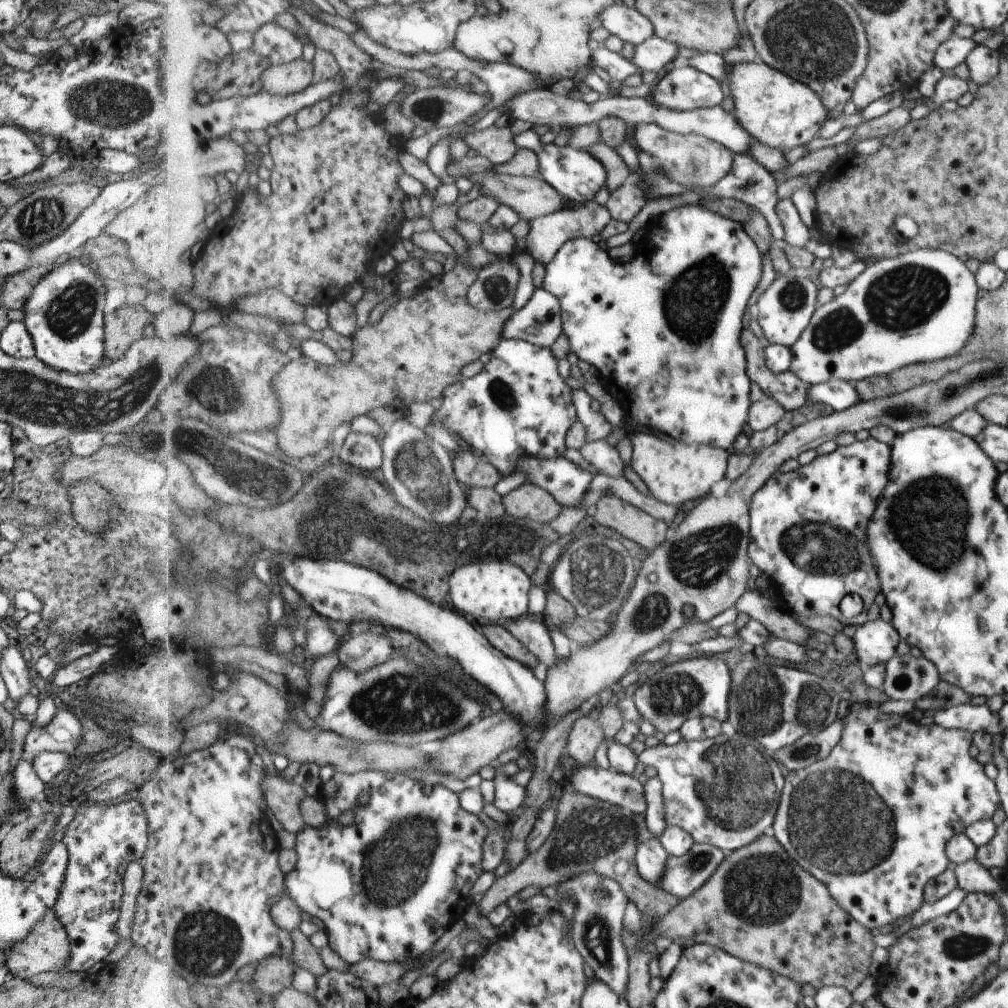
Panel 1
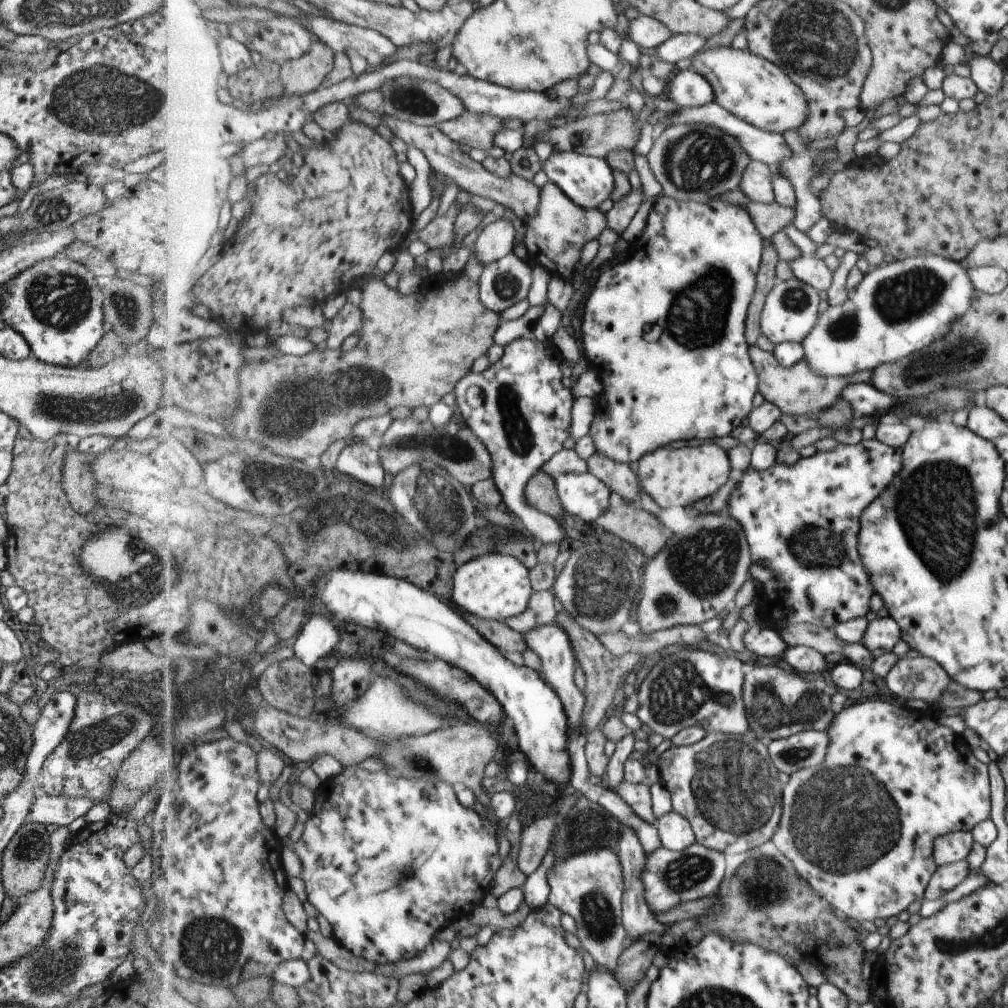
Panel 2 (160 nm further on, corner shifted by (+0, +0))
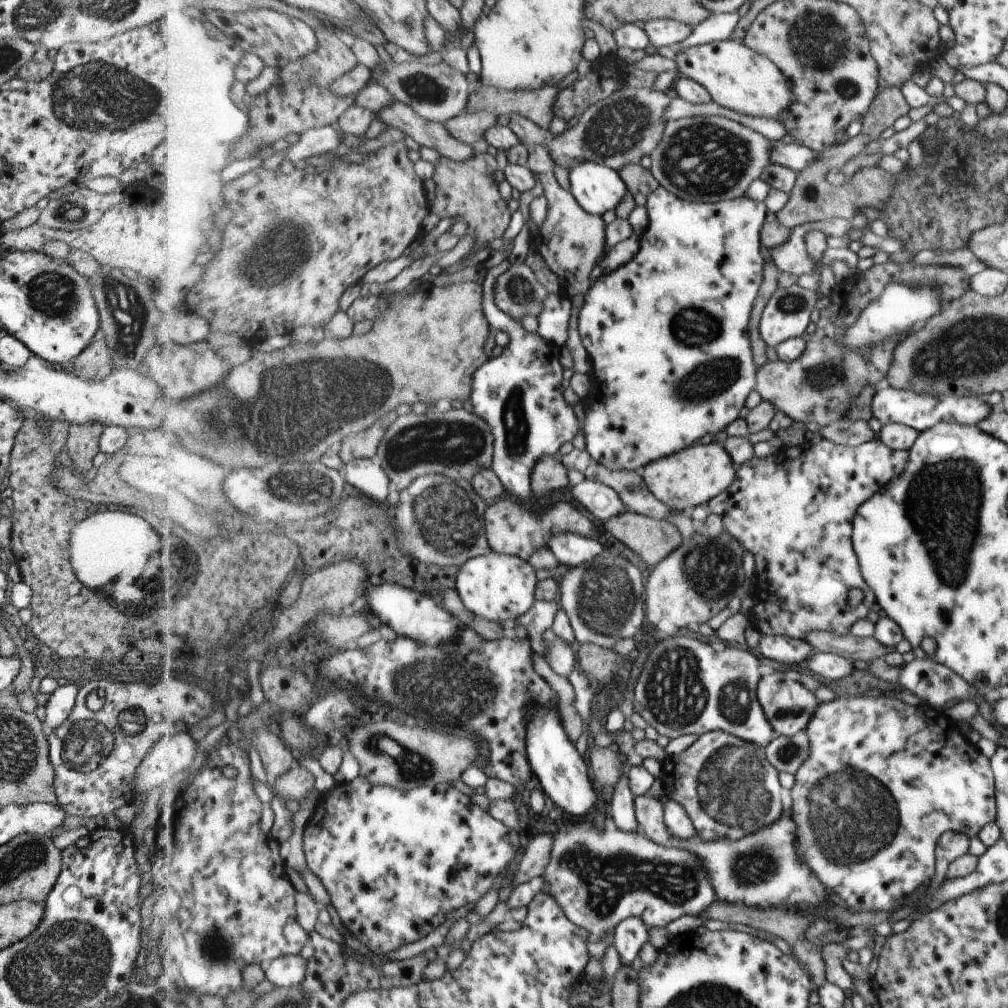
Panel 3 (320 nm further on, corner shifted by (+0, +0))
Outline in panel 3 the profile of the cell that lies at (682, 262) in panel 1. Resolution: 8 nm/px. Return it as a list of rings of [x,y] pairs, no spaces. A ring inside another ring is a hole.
[[[660,187],[656,192],[647,196],[646,200],[645,207],[649,222],[640,238],[640,251],[625,266],[595,280],[595,285],[586,295],[578,318],[583,344],[590,354],[592,370],[597,376],[596,380],[592,380],[590,398],[588,398],[585,422],[587,450],[594,460],[613,471],[641,472],[653,462],[686,450],[708,434],[718,434],[718,432],[726,430],[740,418],[740,414],[746,406],[746,400],[750,398],[750,394],[754,390],[757,390],[759,384],[760,368],[755,359],[755,347],[751,339],[751,320],[765,279],[767,260],[763,246],[763,230],[770,216],[767,202],[758,202],[750,197],[726,199],[720,202],[696,202],[682,198],[666,187]],[[688,312],[692,316],[706,316],[706,318],[678,318],[678,316],[686,316]]]

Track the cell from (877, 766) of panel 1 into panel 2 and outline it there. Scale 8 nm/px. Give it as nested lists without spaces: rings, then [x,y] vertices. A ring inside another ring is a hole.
[[[868,700],[866,702],[860,702],[852,704],[851,706],[846,706],[840,712],[836,713],[834,720],[831,722],[830,726],[828,727],[828,738],[829,738],[829,745],[828,745],[828,754],[826,760],[816,768],[811,769],[804,769],[800,770],[800,772],[796,772],[791,776],[790,782],[784,786],[784,794],[785,794],[785,801],[783,804],[783,819],[781,822],[781,826],[776,832],[775,837],[773,838],[773,843],[777,846],[777,848],[787,857],[792,860],[792,862],[796,862],[796,868],[800,870],[798,874],[800,874],[804,879],[806,879],[812,887],[815,888],[816,892],[822,896],[826,900],[828,904],[836,912],[842,914],[845,918],[852,918],[852,920],[858,920],[858,922],[862,923],[864,920],[866,922],[874,922],[874,920],[886,920],[889,924],[892,924],[894,921],[899,919],[902,910],[906,910],[912,902],[916,902],[916,900],[920,900],[924,897],[924,893],[926,890],[926,886],[928,883],[931,882],[931,878],[938,872],[938,866],[936,861],[933,857],[933,850],[934,850],[934,841],[940,835],[948,834],[949,832],[954,831],[964,831],[964,832],[971,832],[971,830],[982,821],[990,818],[991,816],[991,801],[993,796],[991,794],[991,782],[988,782],[988,773],[990,770],[987,764],[982,764],[982,762],[978,762],[976,758],[974,758],[974,754],[972,754],[972,750],[970,750],[970,746],[964,742],[964,738],[960,736],[960,734],[954,734],[950,728],[946,728],[946,726],[942,726],[942,724],[936,724],[934,720],[930,720],[930,718],[912,718],[910,716],[910,712],[908,709],[910,707],[903,703],[902,701],[896,702],[892,704],[892,702],[886,702],[886,700]],[[896,710],[900,710],[900,712],[904,712],[904,714],[900,715],[900,718],[904,718],[904,720],[896,720],[898,716],[896,716]]]

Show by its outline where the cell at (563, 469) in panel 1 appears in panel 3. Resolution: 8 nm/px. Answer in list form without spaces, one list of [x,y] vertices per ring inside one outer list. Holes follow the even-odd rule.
[[[586,479],[572,486],[574,500],[604,522],[628,512],[624,499],[614,488],[600,481]]]

